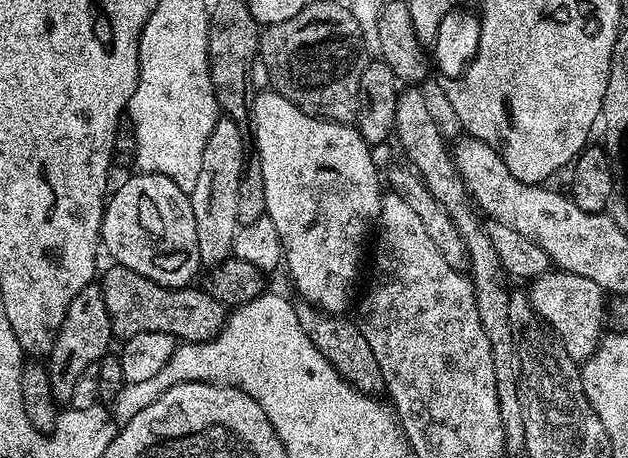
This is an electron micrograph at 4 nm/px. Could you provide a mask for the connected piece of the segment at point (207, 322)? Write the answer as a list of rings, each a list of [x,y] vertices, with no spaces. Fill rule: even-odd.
[[[111,265],[103,275],[101,286],[112,332],[123,339],[137,333],[164,331],[179,341],[207,343],[227,322],[228,308],[211,295],[202,290],[166,287],[128,267]]]

